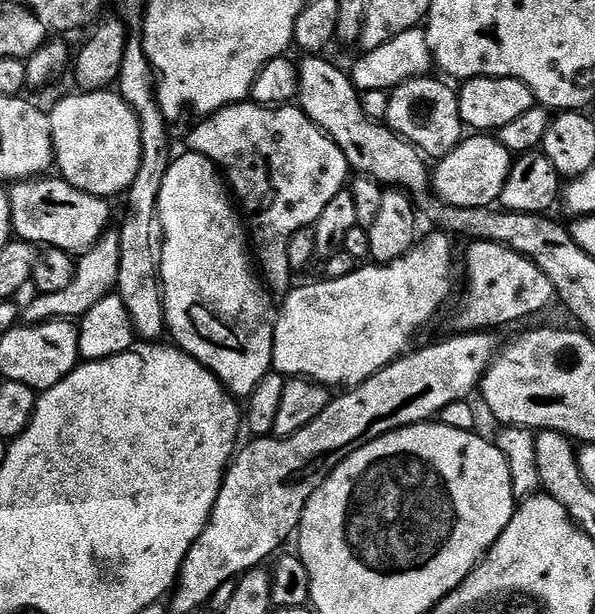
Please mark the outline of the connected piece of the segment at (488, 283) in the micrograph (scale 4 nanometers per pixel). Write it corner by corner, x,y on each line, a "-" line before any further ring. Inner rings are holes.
475,241
467,249
467,294
459,309
460,330
491,331
494,325
523,321
541,312
554,297
553,283
528,257
495,241

